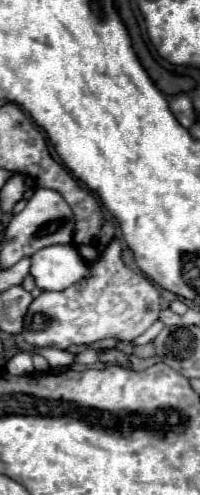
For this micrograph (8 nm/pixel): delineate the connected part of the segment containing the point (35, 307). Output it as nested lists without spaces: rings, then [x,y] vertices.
[[[114,238],[102,258],[90,264],[90,278],[62,292],[42,292],[24,316],[22,336],[36,348],[68,348],[74,344],[90,344],[102,338],[134,340],[148,330],[160,314],[160,294],[144,276],[124,266],[120,258],[120,240]]]

